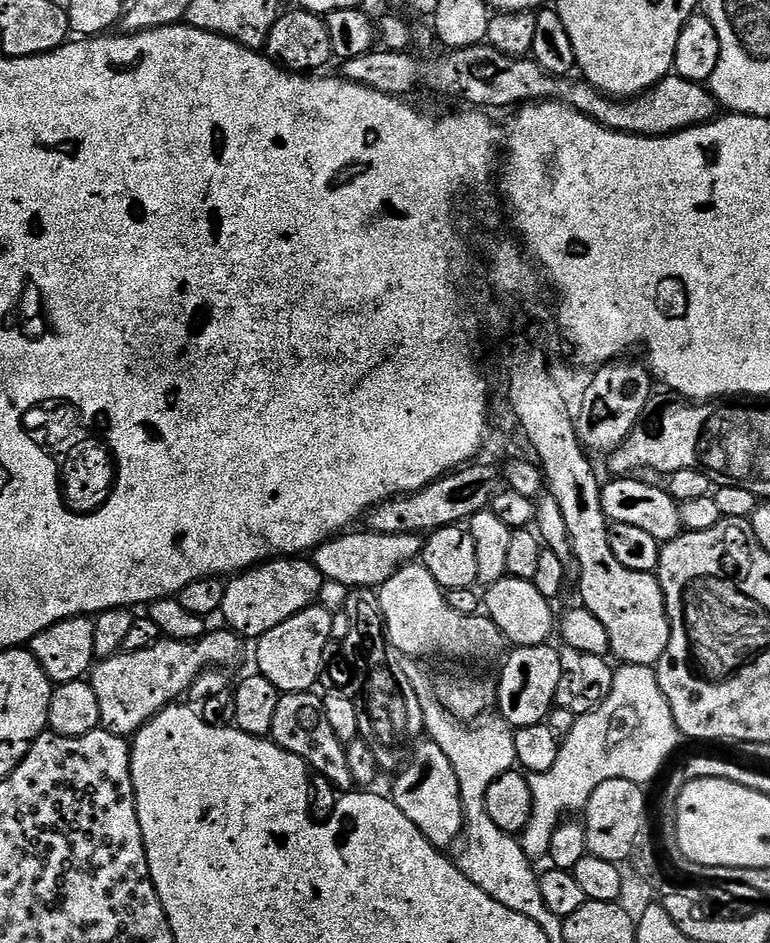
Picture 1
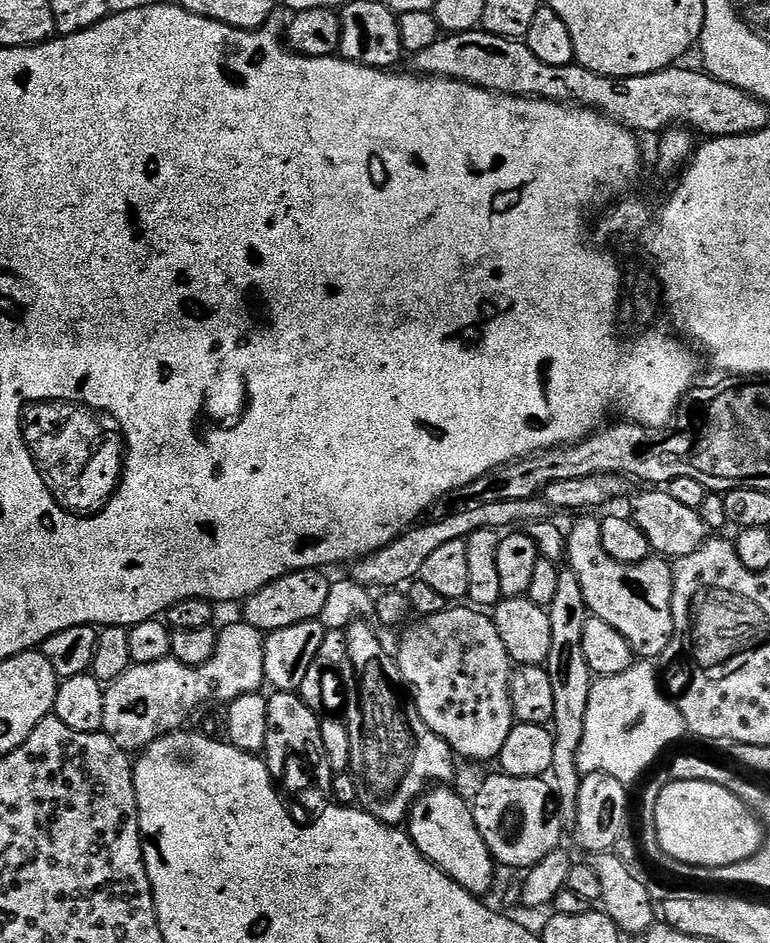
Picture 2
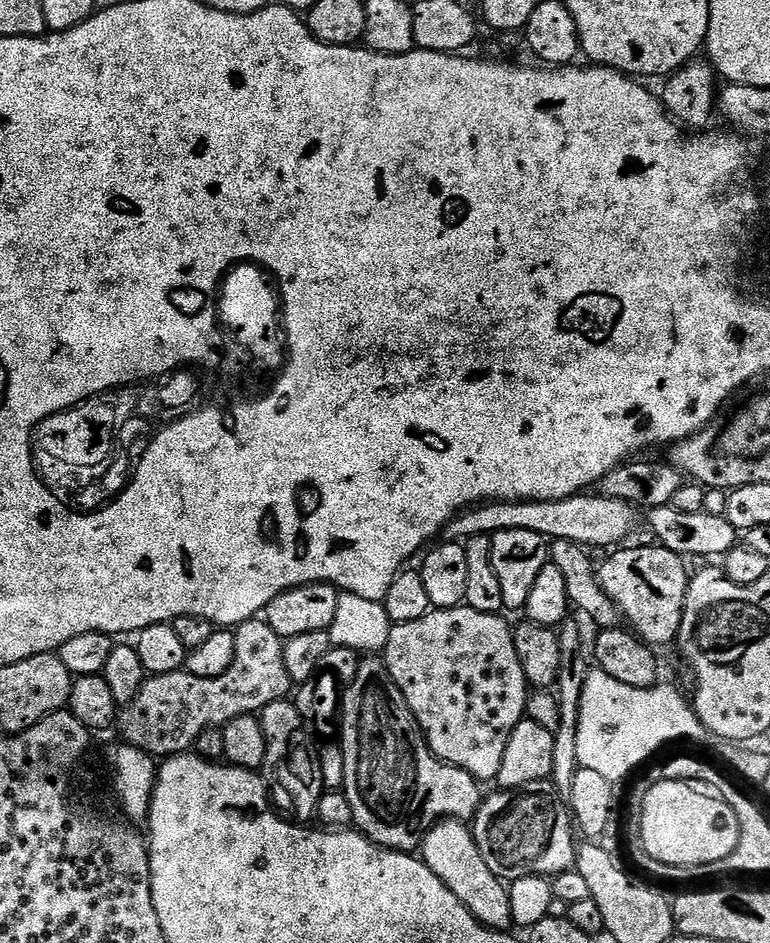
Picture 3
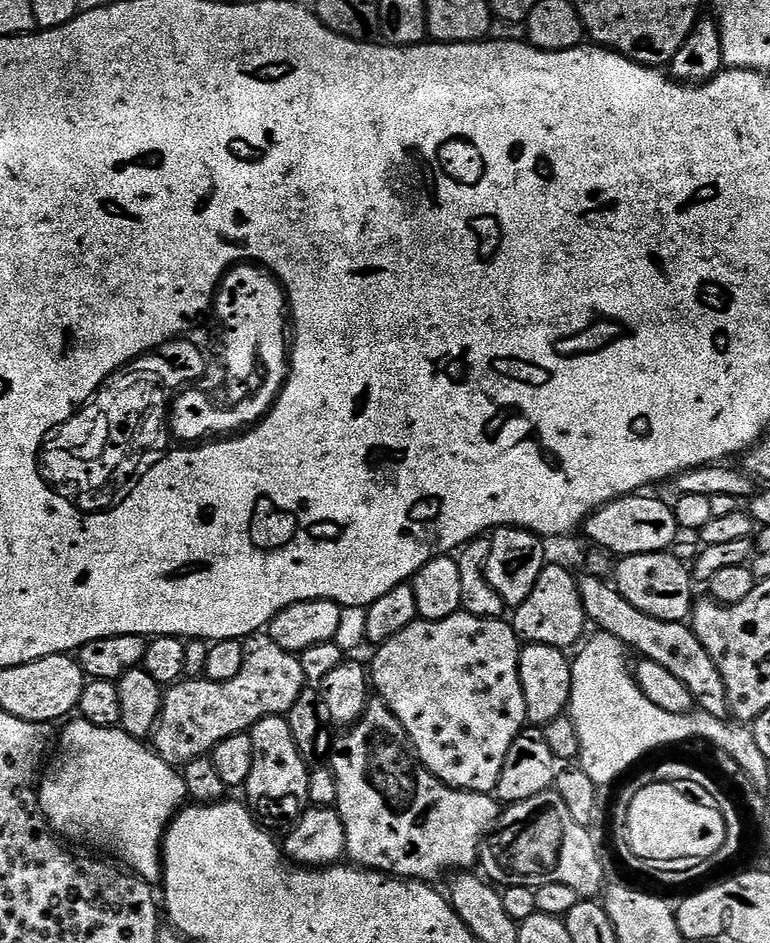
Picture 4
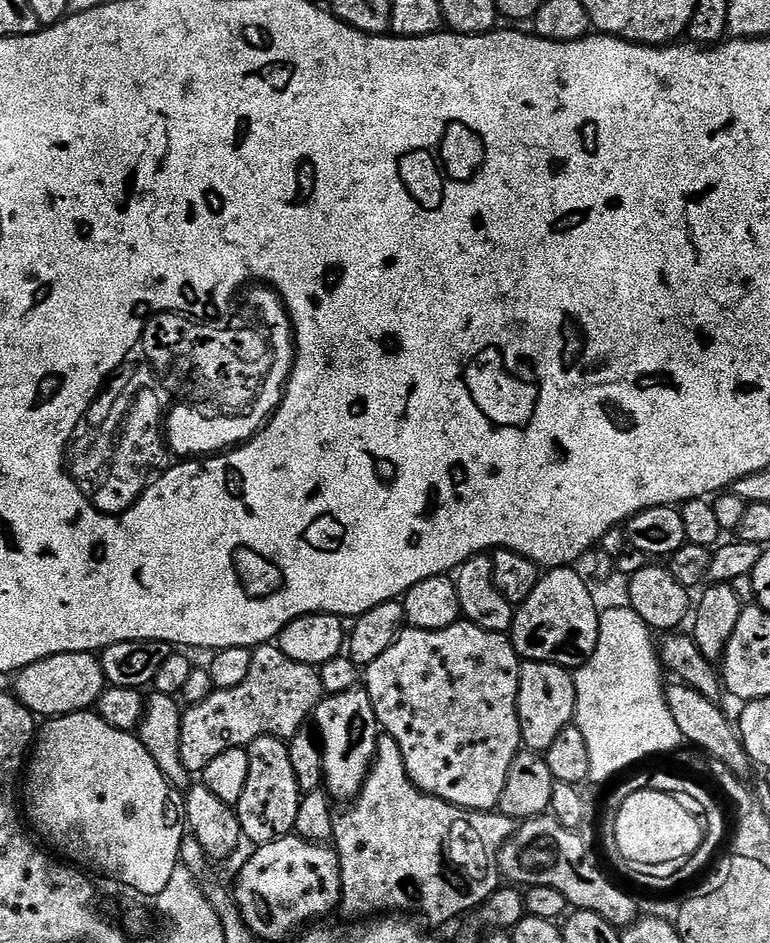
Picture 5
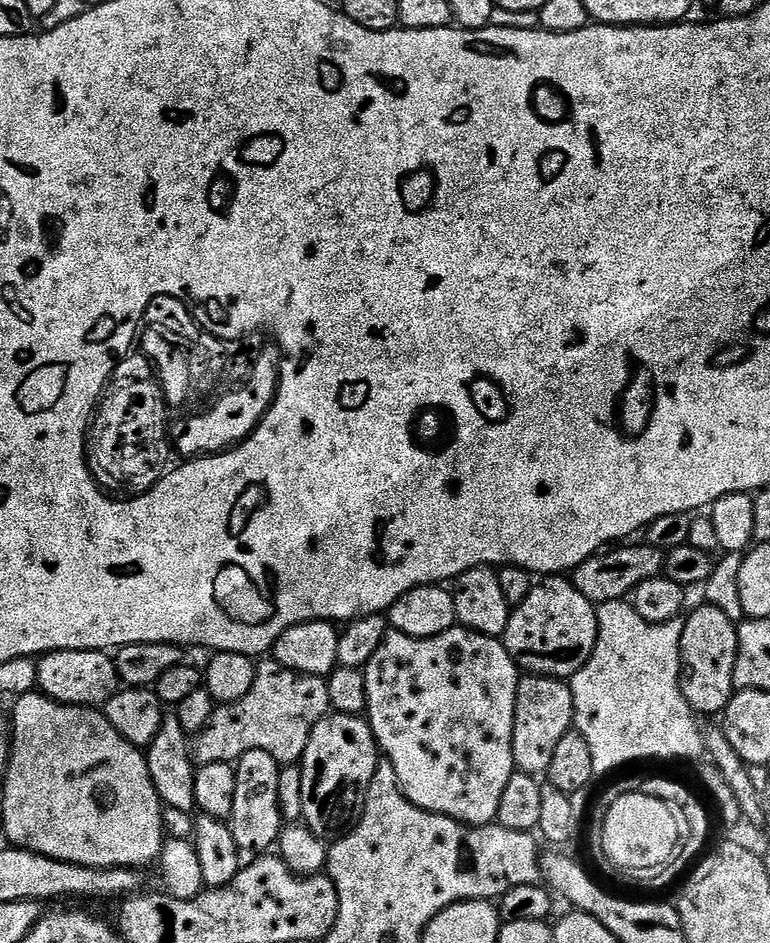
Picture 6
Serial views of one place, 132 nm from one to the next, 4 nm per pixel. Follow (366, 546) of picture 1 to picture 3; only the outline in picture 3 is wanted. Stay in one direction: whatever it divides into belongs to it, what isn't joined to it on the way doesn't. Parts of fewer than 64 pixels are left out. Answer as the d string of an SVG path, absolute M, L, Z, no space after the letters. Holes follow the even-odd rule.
M592 494L572 496L569 500L484 502L459 513L456 519L446 525L442 536L448 542L467 542L473 536L491 537L502 530L534 530L534 534L542 534L549 541L566 539L587 550L611 549L613 546L623 545L623 540L631 534L632 527L636 524L637 513L632 505L621 500L612 500L603 494L588 495Z

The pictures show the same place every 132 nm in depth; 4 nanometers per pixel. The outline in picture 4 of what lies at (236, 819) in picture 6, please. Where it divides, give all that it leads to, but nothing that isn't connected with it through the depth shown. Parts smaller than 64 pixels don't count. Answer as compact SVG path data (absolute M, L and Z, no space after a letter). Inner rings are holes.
M287 715L262 718L250 729L254 742L254 766L250 766L250 778L242 789L252 815L269 830L291 830L309 807L308 774L310 765L298 754L298 742L290 730Z

